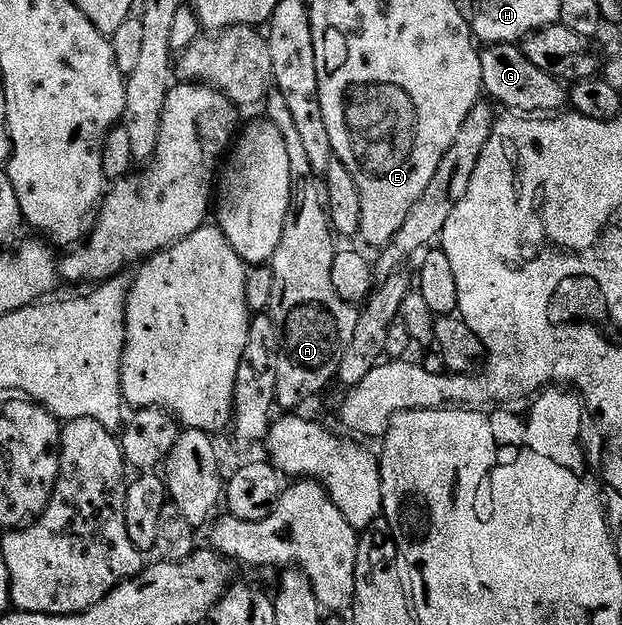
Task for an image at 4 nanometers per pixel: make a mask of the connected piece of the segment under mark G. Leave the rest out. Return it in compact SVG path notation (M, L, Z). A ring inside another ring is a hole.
M500 43L483 49L480 53L480 68L483 91L487 95L491 94L500 105L507 106L510 109L507 111L522 116L546 116L561 111L567 105L567 87L559 79L544 72L544 68L536 68L536 64L528 60L521 45Z

